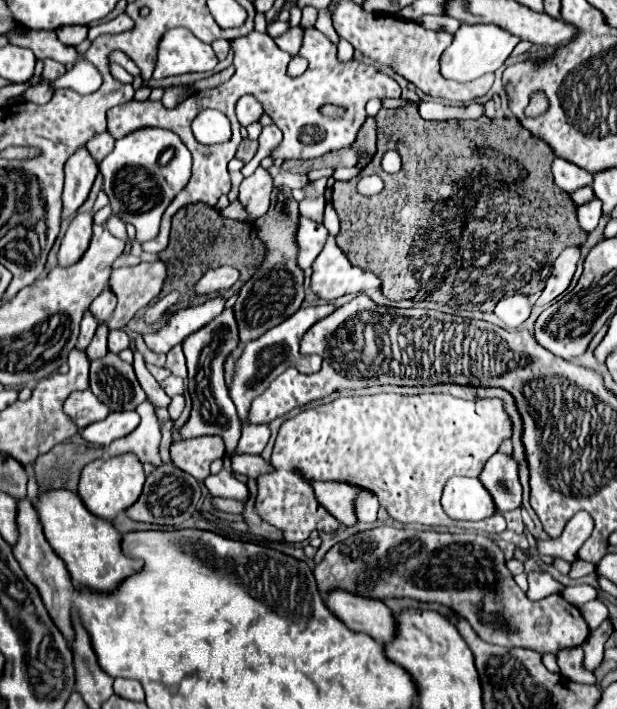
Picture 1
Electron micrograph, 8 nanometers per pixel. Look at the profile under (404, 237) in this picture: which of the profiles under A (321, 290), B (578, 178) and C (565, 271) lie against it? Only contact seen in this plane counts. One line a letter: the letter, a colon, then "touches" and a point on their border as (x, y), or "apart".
A: touches (354, 264)
B: touches (554, 180)
C: touches (554, 262)

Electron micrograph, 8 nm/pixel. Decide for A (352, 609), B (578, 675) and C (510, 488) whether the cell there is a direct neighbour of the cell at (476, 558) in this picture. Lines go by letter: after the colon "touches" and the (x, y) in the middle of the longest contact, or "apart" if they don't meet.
A: touches (353, 593)
B: touches (568, 647)
C: apart

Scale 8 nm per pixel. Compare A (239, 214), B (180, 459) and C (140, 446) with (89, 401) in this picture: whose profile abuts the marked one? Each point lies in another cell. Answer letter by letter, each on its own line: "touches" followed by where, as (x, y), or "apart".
A: apart
B: apart
C: apart

